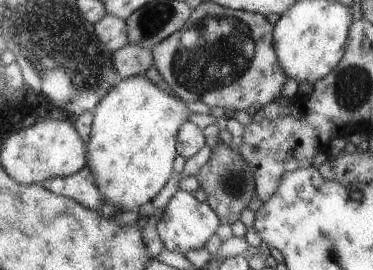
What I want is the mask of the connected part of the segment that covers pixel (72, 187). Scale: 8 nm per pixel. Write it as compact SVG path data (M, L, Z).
M89 167L80 168L79 172L74 172L73 175L44 180L41 185L47 190L70 198L92 211L101 207L105 202Z

